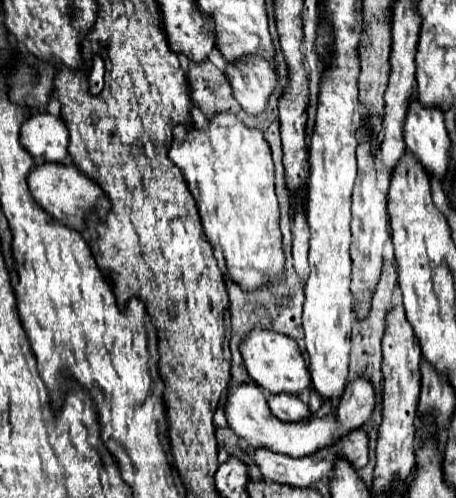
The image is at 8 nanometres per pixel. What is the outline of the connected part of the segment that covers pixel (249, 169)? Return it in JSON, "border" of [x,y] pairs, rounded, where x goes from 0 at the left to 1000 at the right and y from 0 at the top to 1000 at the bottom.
{"border":[[[476,229],[458,245],[458,265],[423,257],[410,265],[401,253],[379,261],[379,285],[371,297],[371,321],[388,329],[410,361],[410,373],[428,398],[445,466],[467,498],[485,498],[502,554],[537,586],[559,586],[590,562],[625,562],[625,514],[612,462],[612,406],[603,390],[603,353],[594,297],[568,261],[533,253],[511,229]]]}

